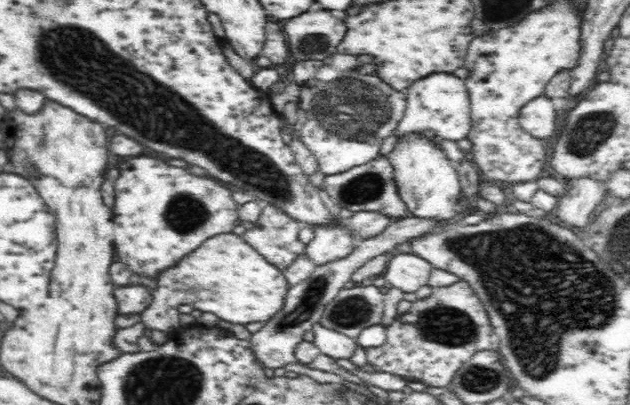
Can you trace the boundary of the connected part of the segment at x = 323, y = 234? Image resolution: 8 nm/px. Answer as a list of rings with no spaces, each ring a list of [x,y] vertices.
[[[343,223],[335,226],[313,226],[315,238],[306,245],[306,255],[317,267],[347,258],[355,248],[351,232]]]

